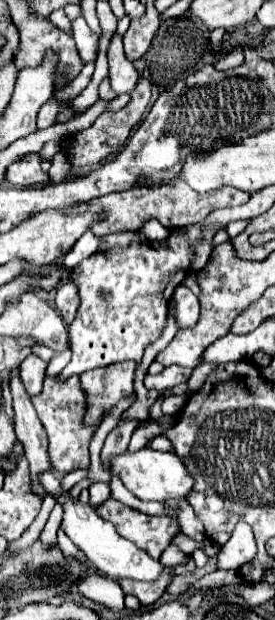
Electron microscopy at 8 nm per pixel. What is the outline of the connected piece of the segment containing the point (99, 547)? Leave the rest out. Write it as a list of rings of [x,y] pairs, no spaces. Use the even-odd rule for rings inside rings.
[[[54,470],[40,472],[38,482],[46,494],[50,494],[58,504],[62,504],[62,508],[64,508],[64,514],[62,514],[64,534],[76,544],[78,550],[84,552],[88,562],[94,564],[98,570],[102,570],[108,576],[132,578],[132,580],[144,580],[144,582],[150,582],[150,580],[158,578],[158,574],[162,574],[162,564],[158,560],[152,560],[144,550],[134,546],[134,542],[122,538],[110,522],[102,520],[96,514],[96,510],[92,506],[80,502],[78,498],[72,498],[70,492],[64,492],[62,490],[62,476],[58,472],[54,472]]]

